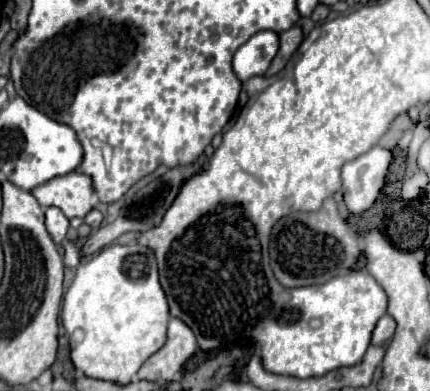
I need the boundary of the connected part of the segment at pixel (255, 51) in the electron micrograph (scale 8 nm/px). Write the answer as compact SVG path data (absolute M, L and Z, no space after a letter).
M263 30L251 36L233 56L233 70L241 82L247 82L251 76L265 74L273 56L279 50L277 32Z

